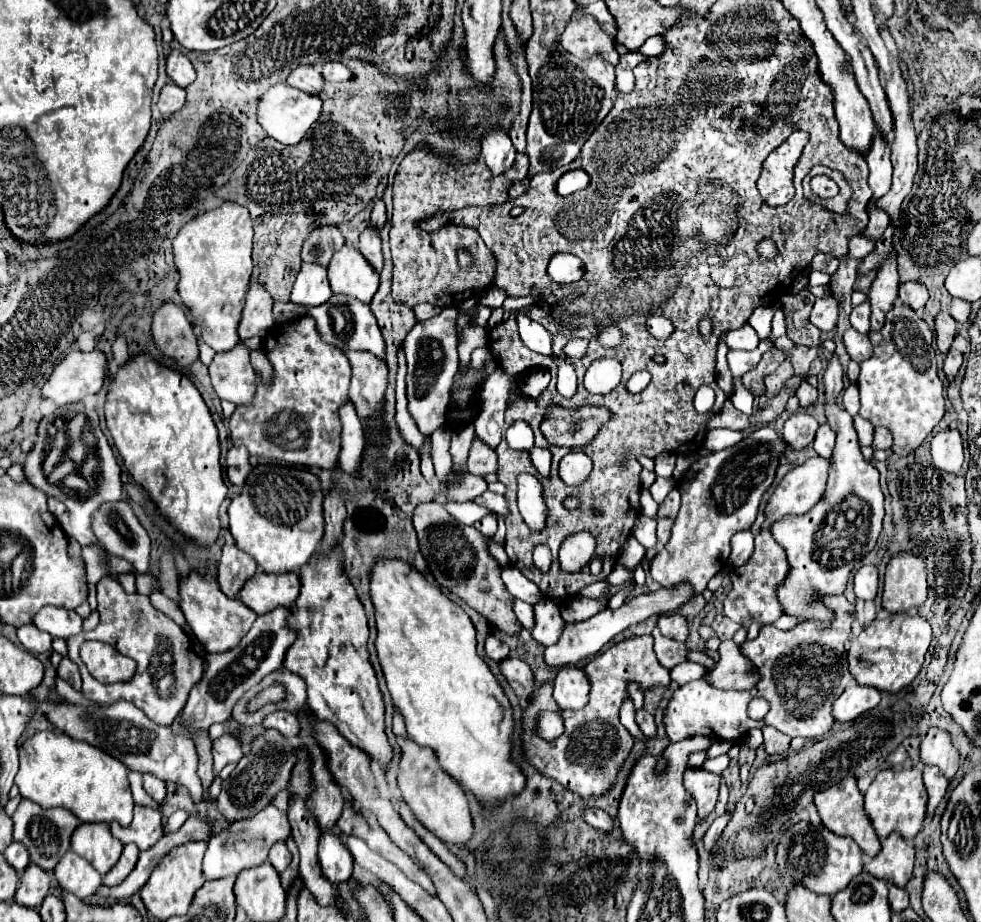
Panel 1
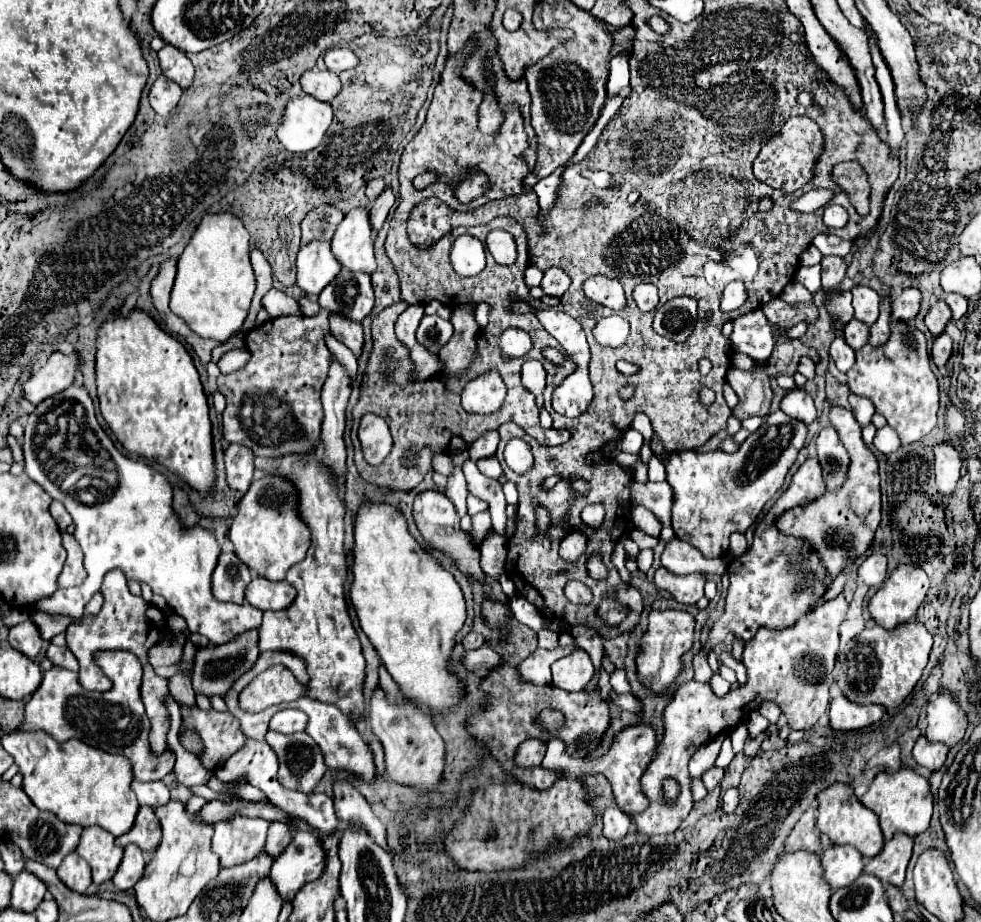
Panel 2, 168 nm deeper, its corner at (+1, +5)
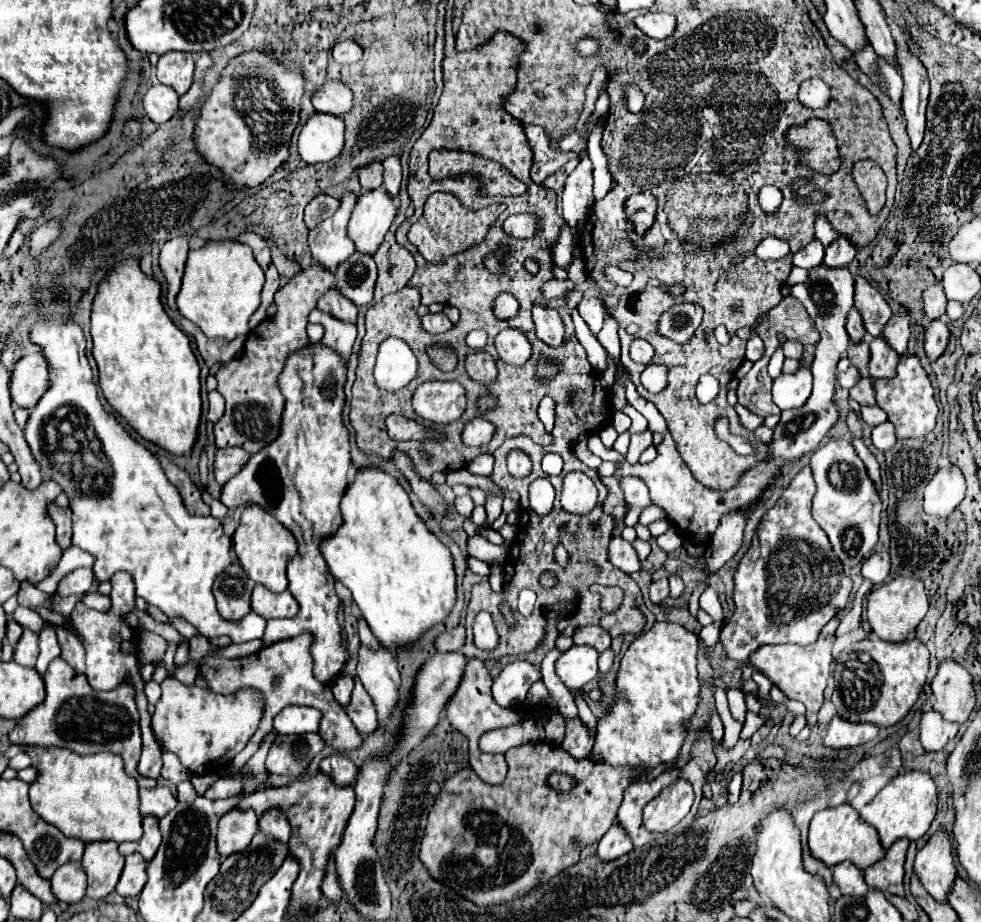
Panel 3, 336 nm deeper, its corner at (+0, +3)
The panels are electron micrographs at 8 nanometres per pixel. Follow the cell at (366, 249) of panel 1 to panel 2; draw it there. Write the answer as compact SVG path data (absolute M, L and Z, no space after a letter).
M386 189L370 207L370 225L374 229L374 233L378 233L378 229L382 227L382 223L386 221L388 217L388 211L390 207L394 205L394 195L390 189Z

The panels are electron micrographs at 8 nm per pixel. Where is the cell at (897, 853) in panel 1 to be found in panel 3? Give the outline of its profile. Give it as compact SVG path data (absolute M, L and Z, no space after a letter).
M907 839L895 841L879 863L865 869L865 881L871 889L903 895L903 865L907 847L909 847Z

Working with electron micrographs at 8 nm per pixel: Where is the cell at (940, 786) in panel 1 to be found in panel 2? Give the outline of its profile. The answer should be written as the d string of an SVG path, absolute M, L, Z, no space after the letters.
M920 737L916 741L914 751L912 751L916 763L922 769L926 769L928 773L936 773L936 771L942 769L942 765L946 763L946 753L948 753L948 749L944 745L940 745L940 743L928 743L924 737Z

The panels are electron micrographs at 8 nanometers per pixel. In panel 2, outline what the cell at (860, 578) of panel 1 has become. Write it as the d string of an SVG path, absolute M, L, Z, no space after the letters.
M882 553L868 555L858 567L858 579L868 587L878 587L886 579L886 557Z

